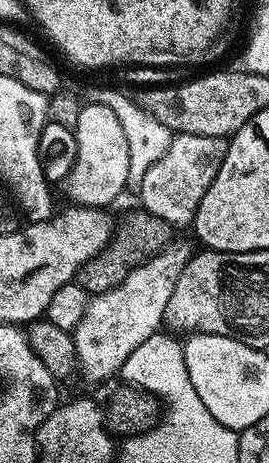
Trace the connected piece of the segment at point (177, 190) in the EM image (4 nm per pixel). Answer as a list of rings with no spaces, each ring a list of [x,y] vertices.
[[[177,134],[170,137],[167,152],[163,152],[163,156],[147,168],[147,176],[143,176],[139,187],[140,205],[148,214],[167,220],[171,227],[188,227],[199,208],[199,200],[207,194],[207,188],[211,188],[223,164],[226,145],[226,139],[211,135]]]

